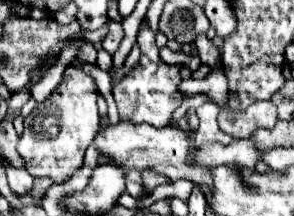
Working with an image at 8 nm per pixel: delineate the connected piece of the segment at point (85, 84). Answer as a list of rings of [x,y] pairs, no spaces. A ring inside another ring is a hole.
[[[69,66],[61,84],[51,92],[45,102],[25,118],[25,130],[19,138],[17,150],[27,164],[31,176],[49,176],[53,182],[65,182],[81,164],[87,146],[99,132],[97,114],[97,84],[79,68]]]

